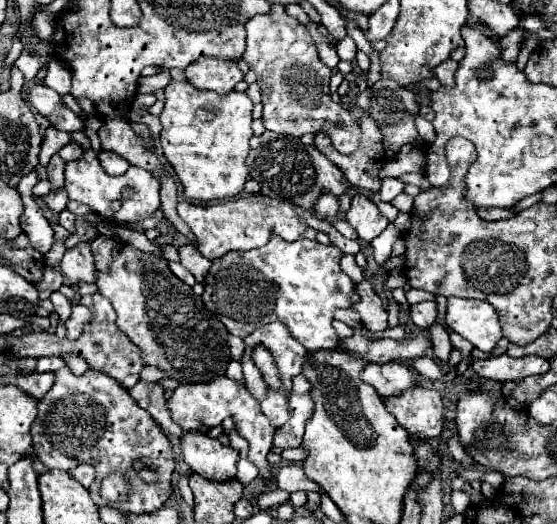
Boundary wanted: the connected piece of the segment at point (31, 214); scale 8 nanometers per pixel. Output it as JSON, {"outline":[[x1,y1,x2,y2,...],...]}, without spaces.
{"outline":[[31,171,17,185,17,189,21,191,21,197,23,197,23,205,25,205,25,211,23,211,23,217,21,217,21,227,23,227,23,233,29,237,29,243,39,253,45,255,51,249,51,243,53,243,53,229,51,229,49,221,43,217,35,197,33,197,33,185,37,181,39,181,37,173]]}

